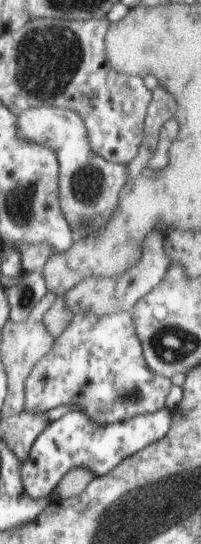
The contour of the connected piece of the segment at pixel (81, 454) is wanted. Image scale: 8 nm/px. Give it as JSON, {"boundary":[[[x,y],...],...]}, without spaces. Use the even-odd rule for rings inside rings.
{"boundary":[[[171,387],[166,407],[155,414],[135,416],[115,424],[99,426],[85,412],[72,409],[61,418],[50,421],[49,426],[35,439],[27,459],[21,468],[22,483],[27,496],[33,500],[55,498],[55,488],[71,468],[87,468],[95,478],[113,471],[123,460],[141,452],[167,436],[173,423],[173,409],[182,400],[182,387]]]}

